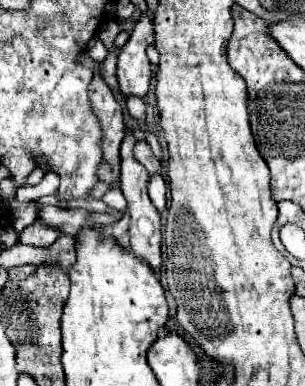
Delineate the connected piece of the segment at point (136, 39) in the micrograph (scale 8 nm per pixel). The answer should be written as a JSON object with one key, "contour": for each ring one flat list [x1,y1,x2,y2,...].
{"contour":[[143,16,135,30,131,32,127,44,121,48,119,62,117,62,117,80,119,80,119,92,127,96,139,96,143,98,149,90,151,82,151,64,147,60,145,48,153,44,153,20,149,16]]}

